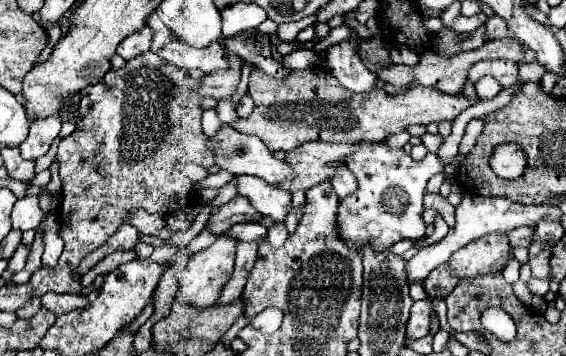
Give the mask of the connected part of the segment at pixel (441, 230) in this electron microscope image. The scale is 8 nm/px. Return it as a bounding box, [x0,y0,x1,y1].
[413,214,449,248]

